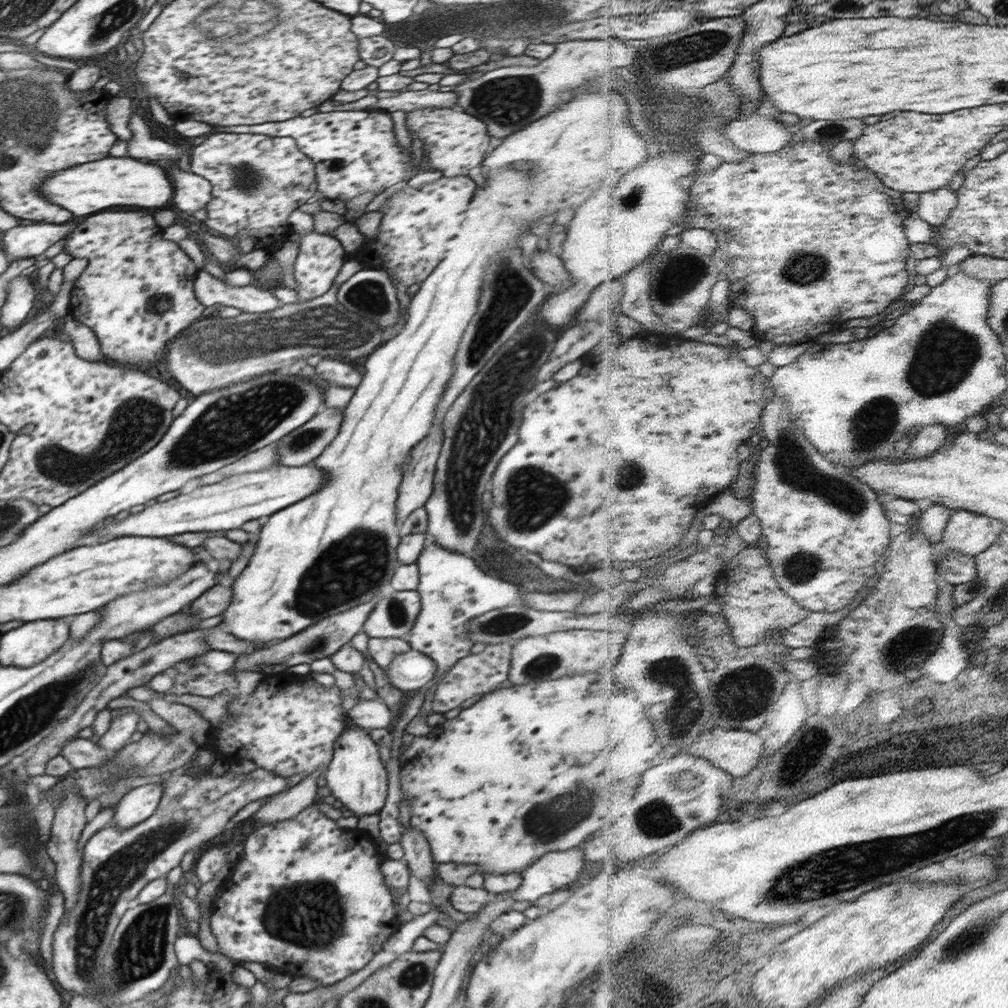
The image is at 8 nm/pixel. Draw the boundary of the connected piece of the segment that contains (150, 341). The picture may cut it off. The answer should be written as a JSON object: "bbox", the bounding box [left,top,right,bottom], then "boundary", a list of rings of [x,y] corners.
{"bbox":[65,212,205,367],"boundary":[[[100,212],[88,216],[65,238],[65,253],[72,258],[88,258],[88,268],[77,278],[68,314],[86,324],[99,340],[102,354],[115,363],[128,366],[150,364],[160,367],[167,356],[167,344],[202,316],[205,306],[194,295],[199,270],[178,243],[162,238],[162,228],[146,212]]]}

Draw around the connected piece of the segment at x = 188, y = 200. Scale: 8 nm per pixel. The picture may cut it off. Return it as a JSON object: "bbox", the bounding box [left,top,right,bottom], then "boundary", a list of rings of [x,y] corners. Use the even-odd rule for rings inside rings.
{"bbox":[168,166,213,215],"boundary":[[[168,166],[168,174],[176,188],[176,192],[174,192],[176,208],[191,215],[202,208],[207,208],[207,204],[213,197],[209,180],[193,172],[182,171],[178,166]]]}

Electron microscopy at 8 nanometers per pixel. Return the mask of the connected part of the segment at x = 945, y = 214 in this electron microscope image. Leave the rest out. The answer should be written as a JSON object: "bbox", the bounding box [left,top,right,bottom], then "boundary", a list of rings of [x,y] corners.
{"bbox":[919,186,959,228],"boundary":[[[950,186],[921,194],[919,213],[936,228],[942,228],[958,206],[959,194]]]}

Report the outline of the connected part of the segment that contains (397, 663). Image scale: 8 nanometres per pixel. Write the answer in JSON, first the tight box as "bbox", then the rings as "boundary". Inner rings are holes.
{"bbox":[382,649,437,693],"boundary":[[[411,649],[399,654],[388,665],[382,668],[390,684],[405,693],[422,688],[437,674],[437,664],[427,654]]]}

